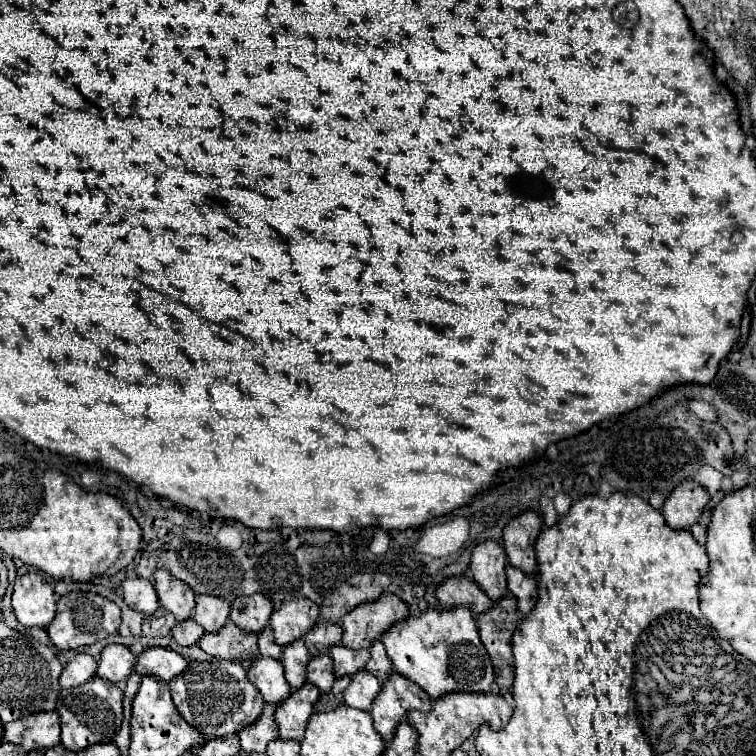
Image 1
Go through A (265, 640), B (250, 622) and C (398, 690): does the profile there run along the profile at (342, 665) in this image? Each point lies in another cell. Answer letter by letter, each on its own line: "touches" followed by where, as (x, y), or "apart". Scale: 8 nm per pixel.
A: apart
B: apart
C: apart

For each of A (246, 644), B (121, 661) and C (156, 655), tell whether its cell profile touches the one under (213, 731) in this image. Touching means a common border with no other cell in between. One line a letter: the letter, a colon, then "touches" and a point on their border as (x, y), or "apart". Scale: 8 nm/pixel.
A: touches (226, 659)
B: apart
C: touches (181, 672)

